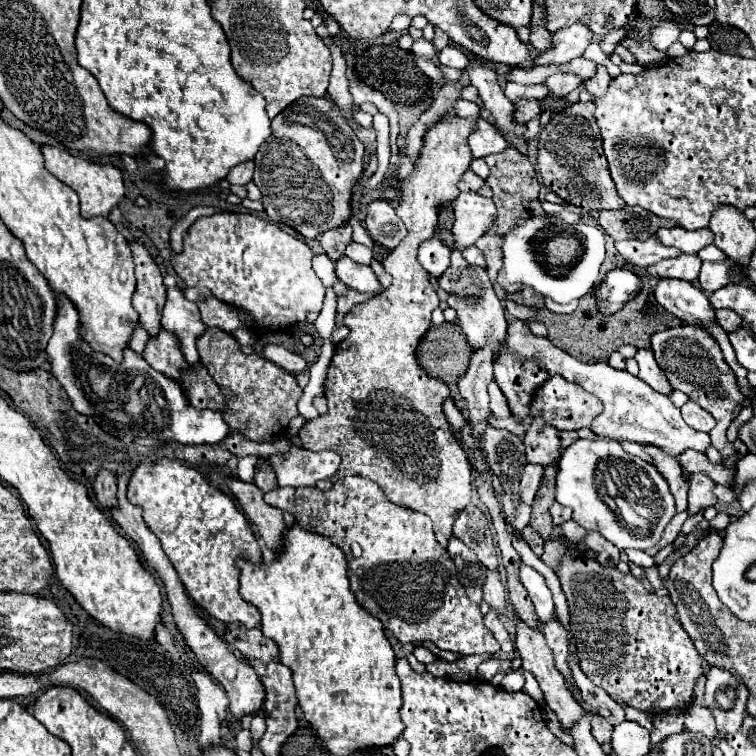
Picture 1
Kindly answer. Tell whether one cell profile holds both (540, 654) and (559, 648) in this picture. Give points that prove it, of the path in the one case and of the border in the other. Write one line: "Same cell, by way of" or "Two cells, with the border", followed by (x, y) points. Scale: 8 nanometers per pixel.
Two cells, with the border (542, 627), (545, 642), (553, 653), (555, 667), (567, 680), (574, 699), (582, 703)

